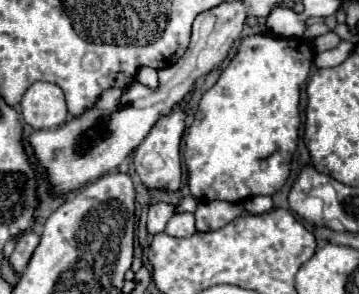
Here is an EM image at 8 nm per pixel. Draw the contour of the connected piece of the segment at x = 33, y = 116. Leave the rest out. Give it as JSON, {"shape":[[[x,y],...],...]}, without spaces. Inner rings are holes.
{"shape":[[[51,82],[31,84],[21,100],[21,116],[35,130],[65,124],[67,104],[63,90]]]}

